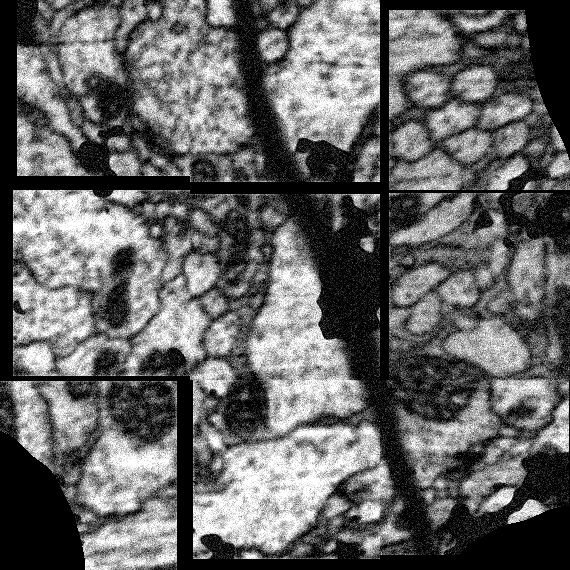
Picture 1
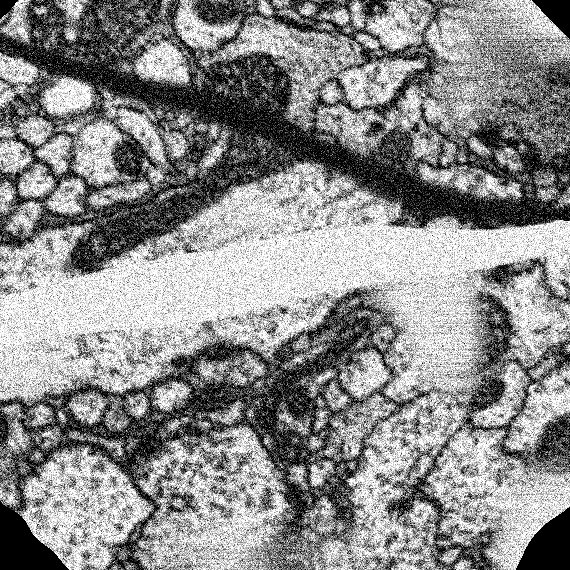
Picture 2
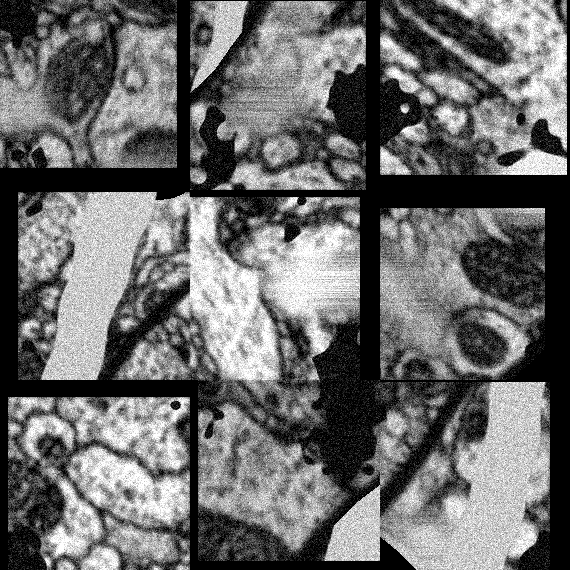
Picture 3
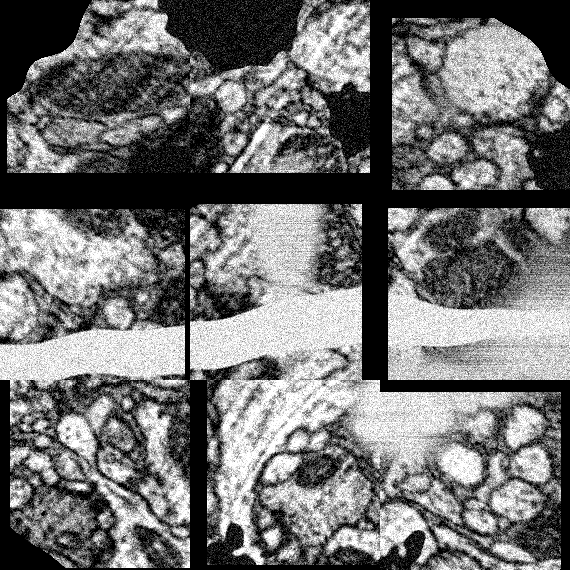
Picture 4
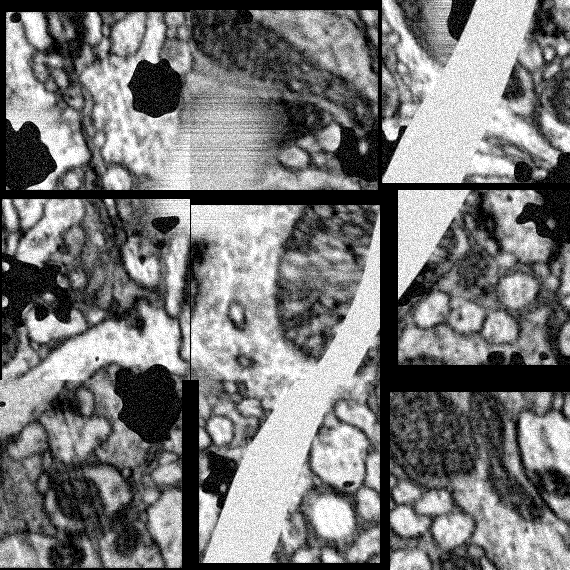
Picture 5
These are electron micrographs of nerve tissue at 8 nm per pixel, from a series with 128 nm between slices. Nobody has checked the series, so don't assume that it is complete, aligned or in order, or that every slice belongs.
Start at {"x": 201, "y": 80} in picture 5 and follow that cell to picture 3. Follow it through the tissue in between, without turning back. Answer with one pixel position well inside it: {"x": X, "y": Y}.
{"x": 36, "y": 238}

